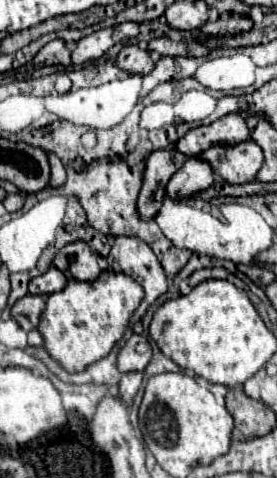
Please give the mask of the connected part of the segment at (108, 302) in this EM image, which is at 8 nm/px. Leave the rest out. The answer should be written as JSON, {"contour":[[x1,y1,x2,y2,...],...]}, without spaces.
{"contour":[[112,270,102,272,94,282,70,280,60,292,54,292,46,300,38,332,44,338,46,352,66,370,82,372,90,364,106,358,114,344,124,336,132,312,144,298,142,286,126,276,114,274]]}

